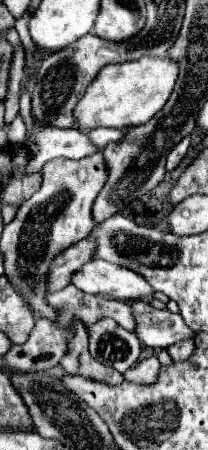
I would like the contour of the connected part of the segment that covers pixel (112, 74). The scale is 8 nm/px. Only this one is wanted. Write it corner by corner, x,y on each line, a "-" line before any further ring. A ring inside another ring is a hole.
148,56
136,62
104,66
96,76
96,80
88,86
84,98
76,104
74,116
78,120
78,128
92,130
98,126
122,128
122,126
146,124
168,102
176,78
178,78
178,64
168,56
164,58

